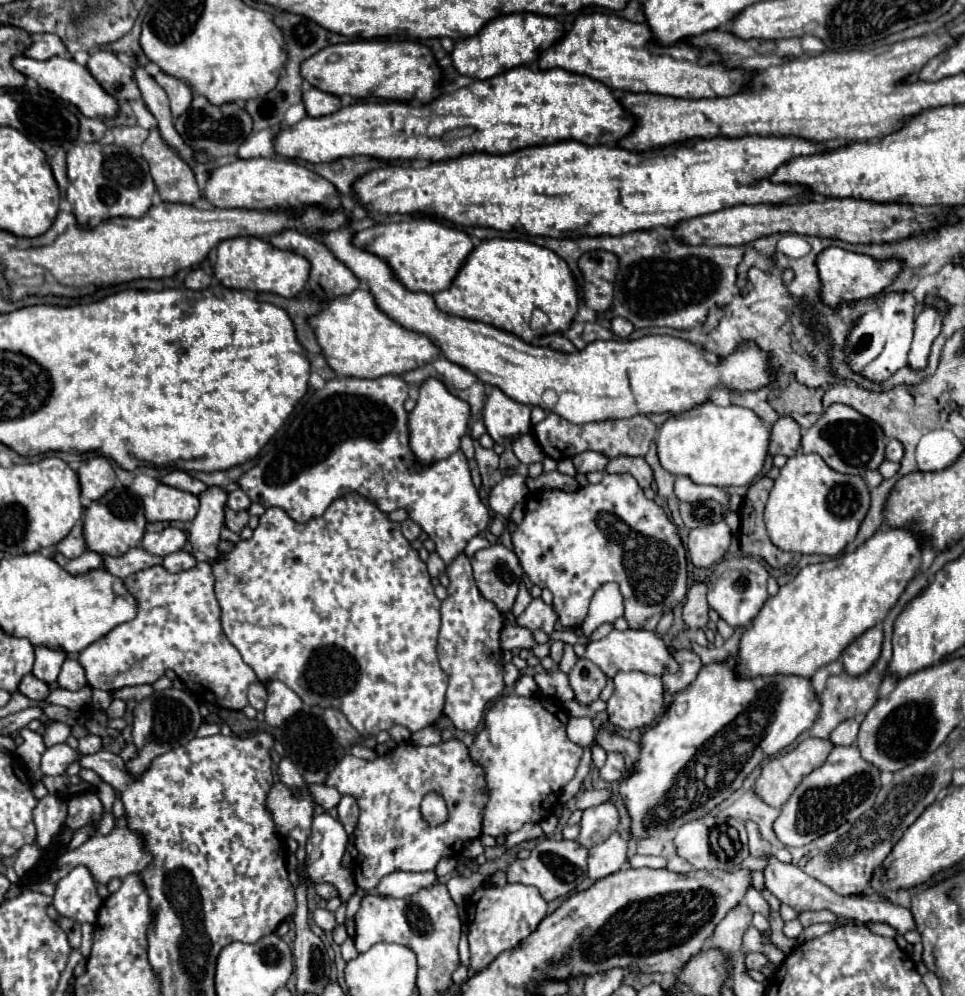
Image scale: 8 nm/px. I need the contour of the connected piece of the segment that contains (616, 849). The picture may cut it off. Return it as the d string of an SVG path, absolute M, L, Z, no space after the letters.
M613 833L605 843L589 849L589 877L593 881L603 879L619 871L627 861L627 841Z

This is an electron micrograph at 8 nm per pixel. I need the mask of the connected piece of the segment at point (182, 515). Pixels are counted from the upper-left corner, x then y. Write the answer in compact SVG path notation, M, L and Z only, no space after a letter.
M159 485L151 497L143 497L147 521L181 521L189 523L199 511L199 499L193 493Z

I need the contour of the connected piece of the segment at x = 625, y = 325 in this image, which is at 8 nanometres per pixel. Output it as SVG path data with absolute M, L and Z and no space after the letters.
M613 317L613 321L611 321L611 331L613 331L617 337L627 339L627 337L635 331L635 327L633 327L633 323L627 321L625 317Z

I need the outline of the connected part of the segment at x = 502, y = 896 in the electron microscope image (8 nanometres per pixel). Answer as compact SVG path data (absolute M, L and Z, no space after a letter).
M505 883L501 887L485 885L477 889L467 901L471 967L475 971L485 969L501 951L513 949L529 933L533 933L545 915L547 915L547 901L535 887L527 887L521 883Z

